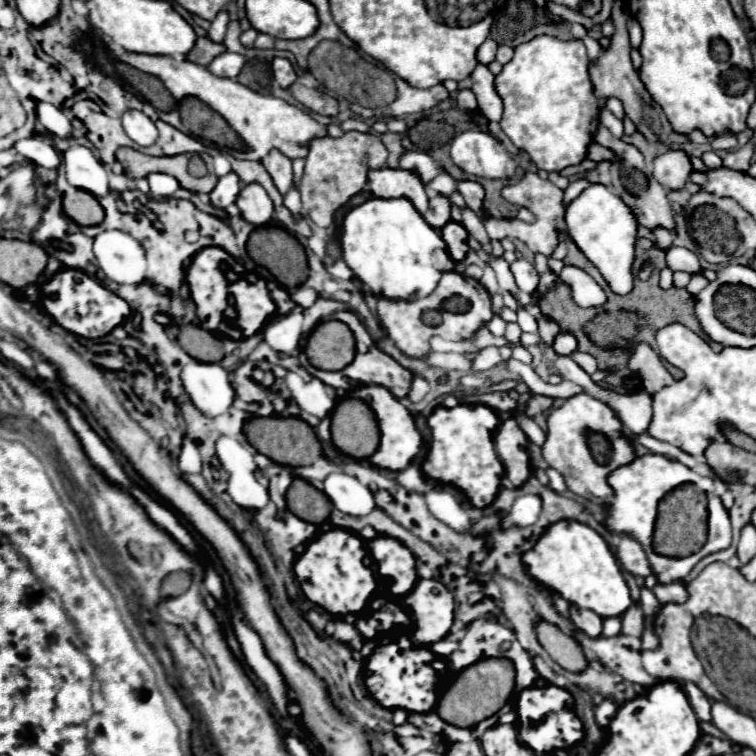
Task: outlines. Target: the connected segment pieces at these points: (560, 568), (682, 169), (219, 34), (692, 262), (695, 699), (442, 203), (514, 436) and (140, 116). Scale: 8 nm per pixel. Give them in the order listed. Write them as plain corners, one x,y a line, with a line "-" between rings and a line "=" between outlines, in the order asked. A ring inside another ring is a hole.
573,520
551,524
539,542
523,554
523,562
537,582
559,592
571,604
597,612
601,618
621,616
633,604
615,554
609,550
603,536
587,524
=
667,150
653,160
653,176
669,190
679,190
685,186
693,166
683,150
=
221,10
221,12
215,16
215,20
211,22
209,38
211,38
213,42
223,42
223,36
225,36
227,24
229,24
229,12
227,12
227,10
=
671,246
667,252
665,252
665,260
667,260
667,266
675,272
675,270
683,270
683,272
689,272
689,274
695,274
695,272
701,272
701,262
699,262
699,256
687,248
679,248
679,246
=
683,684
683,690
687,692
687,698
689,698
691,708
695,710
697,718
701,722
711,722
711,700
695,684
=
435,194
429,198
429,210
423,216
433,228
443,228
451,220
451,200
443,194
=
505,420
497,428
495,436
495,450
501,458
507,478
513,482
513,486
523,486
529,478
529,440
525,432
519,428
517,420
=
127,110
123,114
123,128
125,128
127,136
133,142
137,142
139,146
151,146
159,136
155,122
139,110

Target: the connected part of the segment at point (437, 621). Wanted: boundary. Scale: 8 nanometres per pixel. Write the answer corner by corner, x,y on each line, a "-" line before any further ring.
417,580
405,596
405,604
415,616
413,640
417,644
427,646
447,636
455,612
455,600
447,586
439,580

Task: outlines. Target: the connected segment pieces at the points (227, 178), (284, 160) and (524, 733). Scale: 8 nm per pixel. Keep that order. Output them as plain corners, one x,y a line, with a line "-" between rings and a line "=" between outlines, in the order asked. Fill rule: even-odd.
229,172
225,176
219,178
217,186
211,192
211,204
217,208
227,208
229,204
233,204
237,200
237,194
241,190
241,182
239,176
235,172
=
271,150
267,158
263,158
263,166
271,174
275,186
281,194
287,194
293,182
293,164
285,154
279,154
279,150
=
559,686
525,688
517,700
517,716
519,716
519,738
537,754
539,752
549,754
559,748
569,750
585,736
583,722
575,714
573,694

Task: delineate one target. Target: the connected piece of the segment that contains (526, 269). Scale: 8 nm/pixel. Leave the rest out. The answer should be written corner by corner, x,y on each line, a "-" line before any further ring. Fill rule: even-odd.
517,258
513,264
511,264
511,272
515,276
515,282
519,286
521,292
527,292
527,294
533,294
537,290
537,284
539,284
539,272
535,270
535,266
531,262
527,262
525,258

